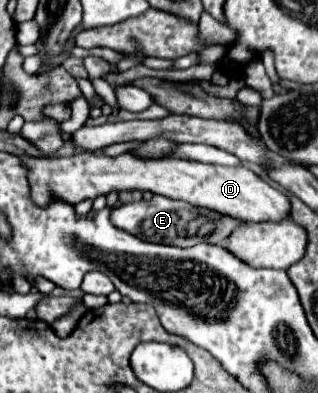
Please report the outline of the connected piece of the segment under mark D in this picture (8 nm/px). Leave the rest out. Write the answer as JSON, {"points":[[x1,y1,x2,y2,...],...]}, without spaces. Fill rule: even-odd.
{"points":[[75,153,71,157,29,157,17,155,23,165,27,165,27,181,31,185,31,199,35,205,43,207,51,199,67,201,77,205,85,199,95,199,99,195,109,195,111,191,151,191,155,195,183,199,195,207,213,209,217,213,227,213,249,223,257,221,281,221,289,215,289,199,273,189,267,181,257,177,245,167,221,167,207,165,201,161,179,159,179,157,161,157,161,159,139,159,131,153,119,157,107,157,99,153],[245,213,245,215,233,215]]}

